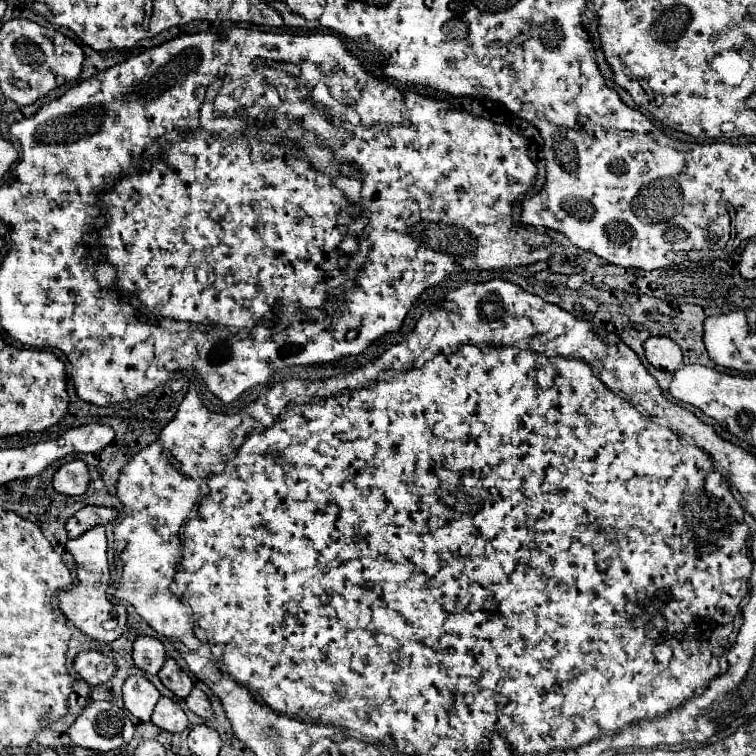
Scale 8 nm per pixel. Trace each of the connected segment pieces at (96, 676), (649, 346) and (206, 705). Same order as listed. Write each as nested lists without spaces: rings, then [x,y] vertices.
[[[81,651],[73,661],[73,669],[81,675],[81,679],[87,681],[87,685],[93,687],[93,685],[103,685],[109,681],[109,677],[115,671],[115,663],[103,653]]]
[[[649,337],[645,341],[645,357],[655,369],[677,371],[681,367],[681,347],[669,337]]]
[[[193,687],[193,689],[191,689],[191,693],[189,693],[189,697],[185,699],[185,703],[187,703],[187,707],[189,707],[193,713],[197,713],[199,717],[203,717],[203,719],[213,717],[213,709],[211,709],[209,697],[207,697],[199,687]]]

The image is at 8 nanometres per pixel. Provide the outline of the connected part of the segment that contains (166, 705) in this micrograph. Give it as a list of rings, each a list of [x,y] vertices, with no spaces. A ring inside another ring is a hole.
[[[161,697],[153,709],[151,721],[169,733],[181,733],[187,727],[187,715],[171,697]]]

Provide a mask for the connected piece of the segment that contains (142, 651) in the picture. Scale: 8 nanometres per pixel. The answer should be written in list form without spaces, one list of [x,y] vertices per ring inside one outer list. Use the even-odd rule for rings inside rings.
[[[139,635],[133,643],[133,661],[135,661],[135,667],[143,669],[145,673],[157,675],[159,669],[163,667],[163,661],[165,661],[163,643],[155,637]]]

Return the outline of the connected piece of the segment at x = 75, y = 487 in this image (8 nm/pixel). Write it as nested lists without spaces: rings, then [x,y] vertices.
[[[71,461],[53,475],[53,489],[61,495],[83,495],[89,483],[89,471],[83,461]]]

